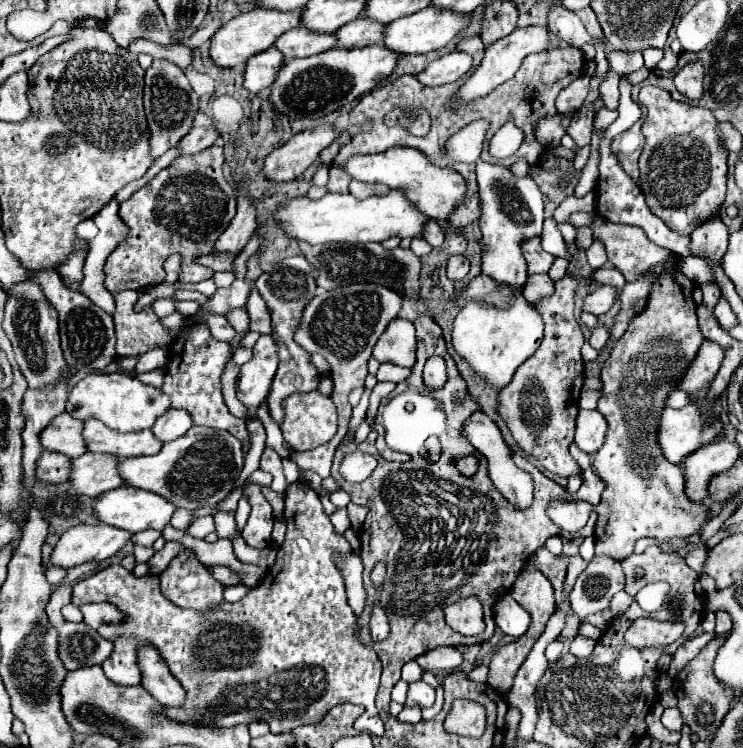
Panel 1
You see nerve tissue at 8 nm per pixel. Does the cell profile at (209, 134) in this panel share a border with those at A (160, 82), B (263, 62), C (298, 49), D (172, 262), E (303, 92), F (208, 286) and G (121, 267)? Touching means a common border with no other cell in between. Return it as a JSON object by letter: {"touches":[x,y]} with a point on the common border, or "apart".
{"A":{"touches":[184,135]},"B":"apart","C":"apart","D":"apart","E":"apart","F":"apart","G":{"touches":[201,151]}}

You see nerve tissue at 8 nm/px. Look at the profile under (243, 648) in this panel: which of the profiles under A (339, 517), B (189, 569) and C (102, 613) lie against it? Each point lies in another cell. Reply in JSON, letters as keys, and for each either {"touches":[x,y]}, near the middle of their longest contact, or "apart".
{"A":{"touches":[333,528]},"B":{"touches":[184,608]},"C":{"touches":[112,605]}}

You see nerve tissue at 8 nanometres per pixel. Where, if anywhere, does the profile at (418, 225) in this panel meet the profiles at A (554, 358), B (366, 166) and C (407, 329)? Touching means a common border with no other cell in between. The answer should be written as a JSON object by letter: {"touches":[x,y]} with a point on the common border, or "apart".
{"A":"apart","B":{"touches":[411,201]},"C":"apart"}

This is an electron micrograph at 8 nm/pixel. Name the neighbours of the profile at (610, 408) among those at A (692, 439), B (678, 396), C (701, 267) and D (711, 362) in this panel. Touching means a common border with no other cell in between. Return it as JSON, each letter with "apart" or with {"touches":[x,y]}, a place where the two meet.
{"A":{"touches":[657,441]},"B":{"touches":[668,396]},"C":{"touches":[684,273]},"D":{"touches":[689,363]}}

